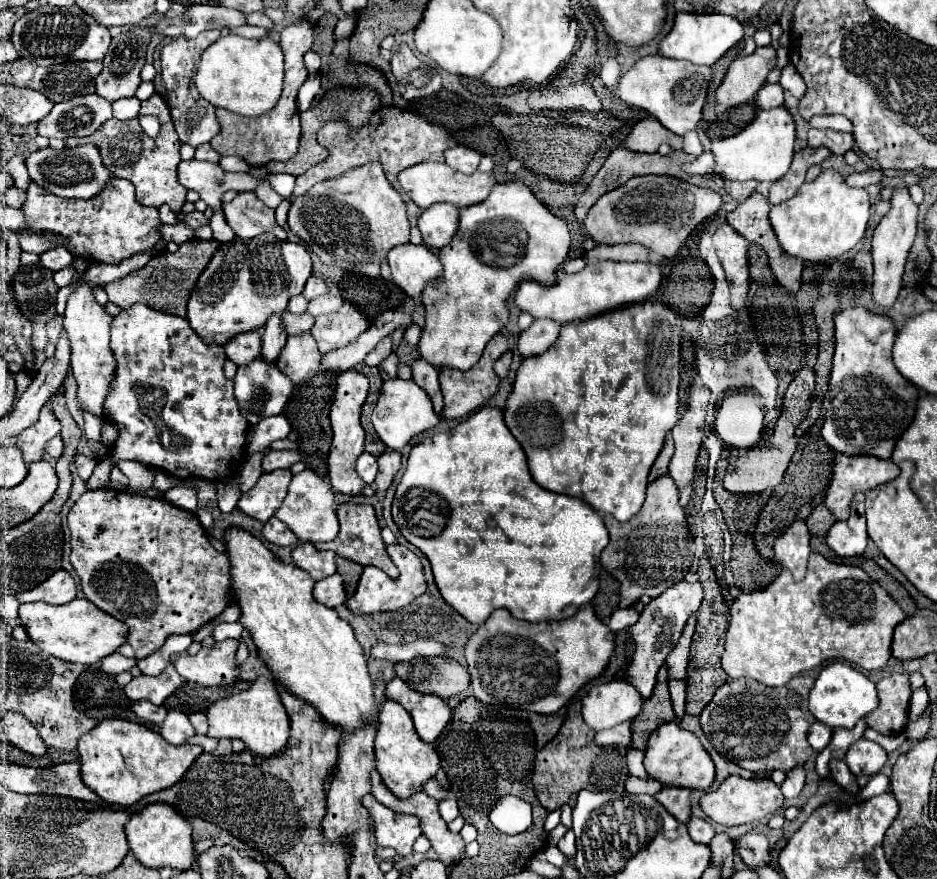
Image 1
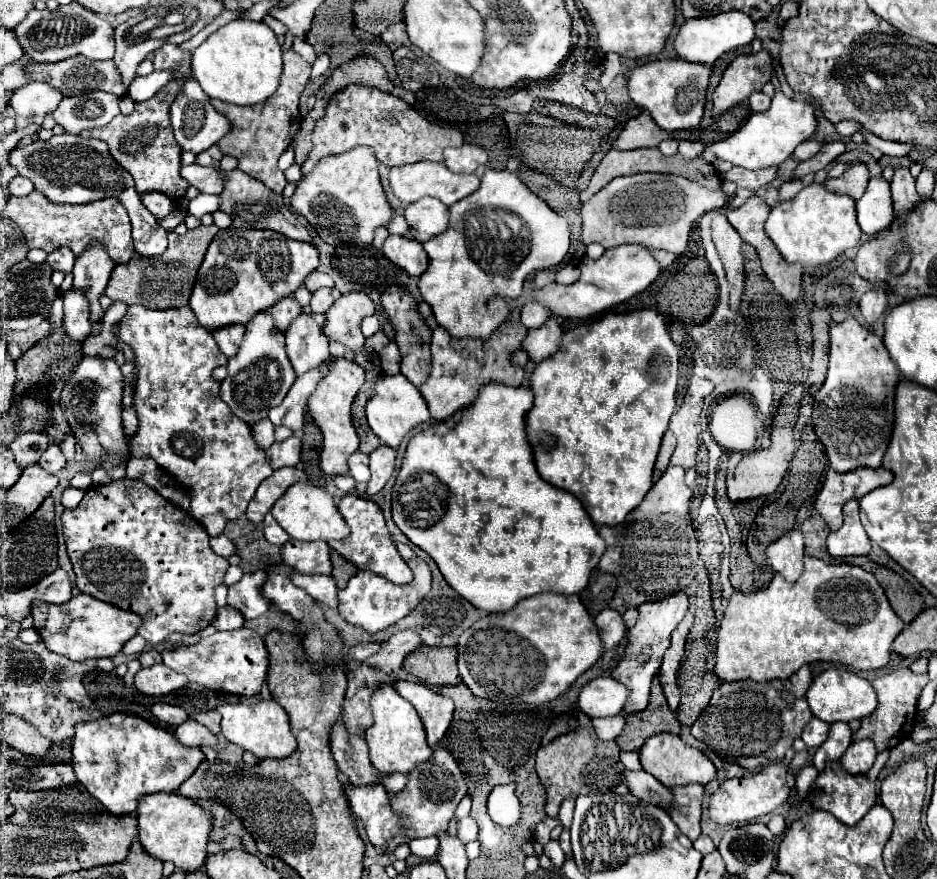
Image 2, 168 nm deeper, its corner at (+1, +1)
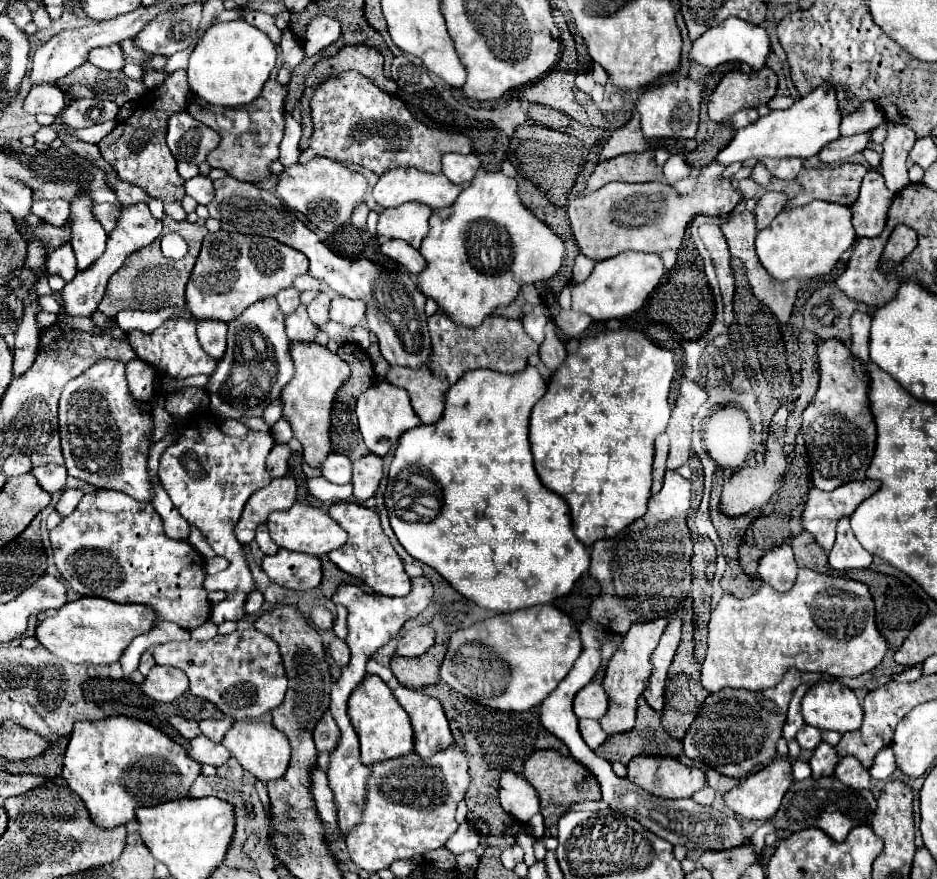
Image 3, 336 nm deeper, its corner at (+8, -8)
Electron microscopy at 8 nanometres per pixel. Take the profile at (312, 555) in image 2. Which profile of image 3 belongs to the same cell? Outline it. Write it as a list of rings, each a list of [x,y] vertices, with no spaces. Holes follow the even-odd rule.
[[[280,549],[276,555],[262,559],[264,573],[278,585],[296,591],[316,589],[322,581],[322,565],[318,557]]]

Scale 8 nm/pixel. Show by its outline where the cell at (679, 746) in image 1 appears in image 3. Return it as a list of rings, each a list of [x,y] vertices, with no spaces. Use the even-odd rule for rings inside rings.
[[[636,757],[628,765],[628,779],[664,799],[692,797],[706,785],[704,771],[686,767],[672,757]]]

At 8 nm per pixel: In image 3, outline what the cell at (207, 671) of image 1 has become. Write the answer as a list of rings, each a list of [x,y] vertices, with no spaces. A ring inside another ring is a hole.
[[[236,629],[230,635],[216,635],[206,641],[168,641],[156,645],[152,655],[158,665],[178,667],[190,677],[190,693],[214,703],[234,721],[254,721],[282,703],[288,689],[286,671],[278,643],[258,629]]]

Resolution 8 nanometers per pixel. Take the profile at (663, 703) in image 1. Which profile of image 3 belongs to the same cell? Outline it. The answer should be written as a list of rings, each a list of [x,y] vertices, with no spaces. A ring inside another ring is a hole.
[[[644,697],[638,699],[638,715],[636,715],[636,725],[632,731],[628,731],[626,735],[612,735],[608,737],[598,749],[596,749],[596,755],[604,757],[606,761],[614,763],[614,761],[620,761],[624,765],[628,765],[630,759],[638,757],[638,755],[652,755],[652,757],[680,757],[682,755],[682,741],[680,739],[674,739],[670,737],[662,723],[660,723],[660,713],[654,711]]]

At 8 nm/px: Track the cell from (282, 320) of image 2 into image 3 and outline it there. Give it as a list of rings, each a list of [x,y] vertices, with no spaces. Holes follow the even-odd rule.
[[[288,287],[288,289],[282,289],[276,295],[276,299],[278,299],[278,305],[280,305],[282,313],[288,315],[288,313],[292,313],[300,305],[300,291],[294,289],[294,287]]]

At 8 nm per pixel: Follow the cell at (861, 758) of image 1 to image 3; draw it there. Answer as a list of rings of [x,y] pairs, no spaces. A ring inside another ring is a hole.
[[[842,757],[840,763],[836,765],[834,775],[852,789],[868,789],[870,785],[870,773],[860,765],[860,761],[856,757]]]

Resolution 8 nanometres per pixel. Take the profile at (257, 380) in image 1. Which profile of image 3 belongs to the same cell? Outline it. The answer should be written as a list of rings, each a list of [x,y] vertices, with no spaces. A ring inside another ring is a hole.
[[[266,297],[250,305],[240,317],[230,321],[226,353],[218,361],[218,367],[206,385],[212,413],[220,419],[262,417],[264,409],[280,397],[284,385],[294,375],[288,345],[290,341],[284,331],[284,315],[276,297]]]

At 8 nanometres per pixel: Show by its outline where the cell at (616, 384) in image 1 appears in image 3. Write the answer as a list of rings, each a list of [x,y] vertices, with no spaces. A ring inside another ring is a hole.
[[[622,329],[584,337],[580,349],[568,355],[558,373],[550,377],[546,395],[530,415],[530,447],[542,483],[558,493],[570,507],[574,535],[586,545],[610,539],[648,511],[652,487],[654,439],[670,419],[668,393],[674,379],[674,357],[656,347],[642,331]]]

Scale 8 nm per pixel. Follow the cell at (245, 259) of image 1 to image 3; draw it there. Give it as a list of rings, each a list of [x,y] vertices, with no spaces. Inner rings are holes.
[[[226,231],[208,233],[186,287],[186,307],[194,319],[218,319],[228,323],[252,303],[290,287],[294,277],[306,271],[306,255],[276,239]]]

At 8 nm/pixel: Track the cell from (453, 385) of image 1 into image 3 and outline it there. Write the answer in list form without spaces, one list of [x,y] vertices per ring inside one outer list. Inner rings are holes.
[[[434,313],[428,317],[430,337],[432,337],[432,353],[424,365],[418,369],[390,365],[386,373],[386,381],[398,385],[408,391],[412,407],[422,423],[434,423],[442,417],[444,409],[444,393],[470,369],[492,369],[500,373],[518,373],[528,365],[528,357],[538,351],[538,345],[528,337],[518,319],[504,317],[486,317],[478,327],[462,327],[454,323],[446,313]]]

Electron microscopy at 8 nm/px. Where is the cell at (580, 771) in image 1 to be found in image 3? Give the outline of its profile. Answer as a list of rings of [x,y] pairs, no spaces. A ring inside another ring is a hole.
[[[536,751],[536,753],[532,753],[526,759],[522,773],[538,789],[540,813],[544,815],[546,829],[548,829],[548,833],[552,837],[556,837],[556,833],[558,833],[556,821],[564,813],[568,813],[574,803],[580,803],[580,801],[600,801],[598,781],[594,781],[594,777],[590,777],[590,773],[586,773],[586,767],[578,765],[578,761],[574,761],[572,757],[558,755],[556,751]]]

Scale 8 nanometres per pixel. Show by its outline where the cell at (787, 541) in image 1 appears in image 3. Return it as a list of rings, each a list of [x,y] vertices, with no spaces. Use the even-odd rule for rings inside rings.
[[[790,545],[774,547],[760,559],[758,565],[758,575],[762,577],[762,581],[772,585],[780,593],[792,589],[796,581],[796,573],[798,573],[798,565],[794,561],[794,553]]]

